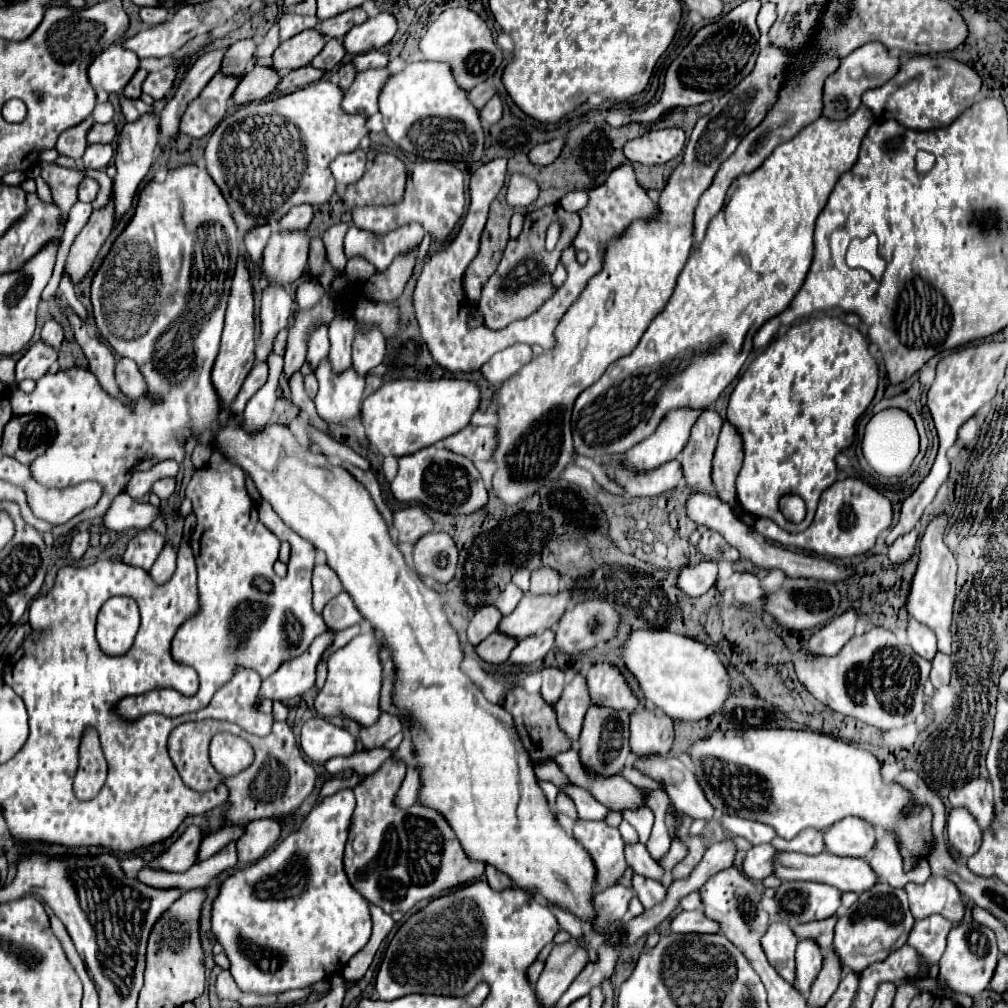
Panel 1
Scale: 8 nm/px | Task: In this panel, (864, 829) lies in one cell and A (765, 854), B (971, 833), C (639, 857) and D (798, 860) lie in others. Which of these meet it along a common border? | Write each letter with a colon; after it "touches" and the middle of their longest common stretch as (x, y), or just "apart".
A: apart
B: apart
C: apart
D: touches (844, 856)

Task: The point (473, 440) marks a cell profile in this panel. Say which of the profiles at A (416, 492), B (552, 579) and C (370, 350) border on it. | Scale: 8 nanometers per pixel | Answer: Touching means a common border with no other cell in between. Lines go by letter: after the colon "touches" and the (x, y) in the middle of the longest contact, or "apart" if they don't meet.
A: touches (455, 452)
B: apart
C: apart

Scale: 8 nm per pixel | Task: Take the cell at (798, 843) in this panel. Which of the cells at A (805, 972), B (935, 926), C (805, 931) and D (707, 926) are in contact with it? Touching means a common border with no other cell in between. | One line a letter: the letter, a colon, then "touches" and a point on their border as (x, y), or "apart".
A: apart
B: apart
C: apart
D: apart

